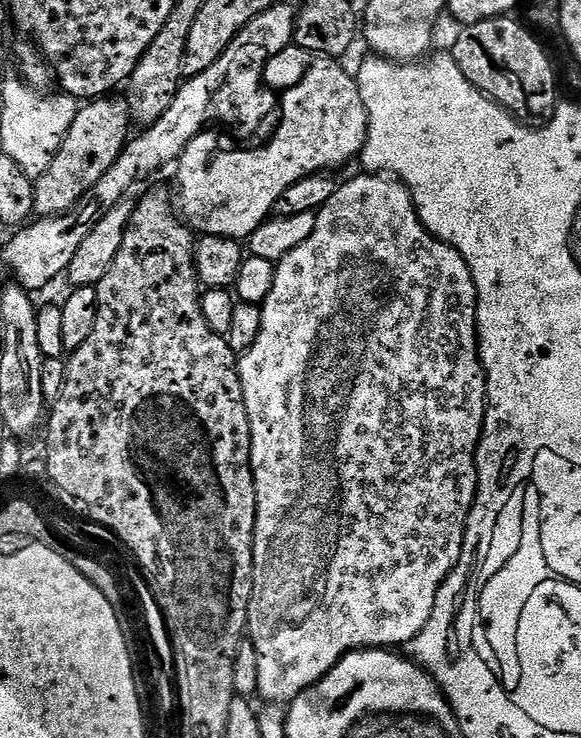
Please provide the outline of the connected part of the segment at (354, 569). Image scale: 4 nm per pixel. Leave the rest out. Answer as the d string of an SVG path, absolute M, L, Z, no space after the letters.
M359 174L353 180L341 183L334 194L316 212L314 222L314 234L302 242L302 246L294 246L290 254L286 254L276 264L274 284L270 286L270 294L266 294L263 304L260 305L262 324L258 330L258 336L254 342L239 357L238 367L240 381L242 382L242 394L246 402L246 414L250 422L250 434L252 435L252 477L256 487L256 532L254 533L254 570L252 571L252 597L248 607L248 631L247 639L252 641L258 654L258 692L268 700L276 704L291 705L310 686L318 681L331 677L336 668L336 663L343 656L350 656L361 651L360 642L368 642L368 634L350 634L350 644L332 644L326 638L332 638L326 634L326 628L322 624L316 624L316 596L324 594L326 588L320 586L324 578L342 578L342 586L352 588L358 594L358 622L392 622L392 614L398 614L398 626L400 626L400 646L406 646L419 634L430 622L430 614L434 610L434 598L438 598L438 590L444 585L444 579L452 573L452 568L458 562L460 551L464 545L464 528L468 525L468 511L476 497L476 443L480 441L480 432L484 428L484 405L488 395L488 387L484 381L484 368L480 365L480 353L476 338L476 287L472 281L470 270L451 244L443 244L424 229L422 222L416 217L416 209L412 207L412 196L408 193L408 187L391 174Z

